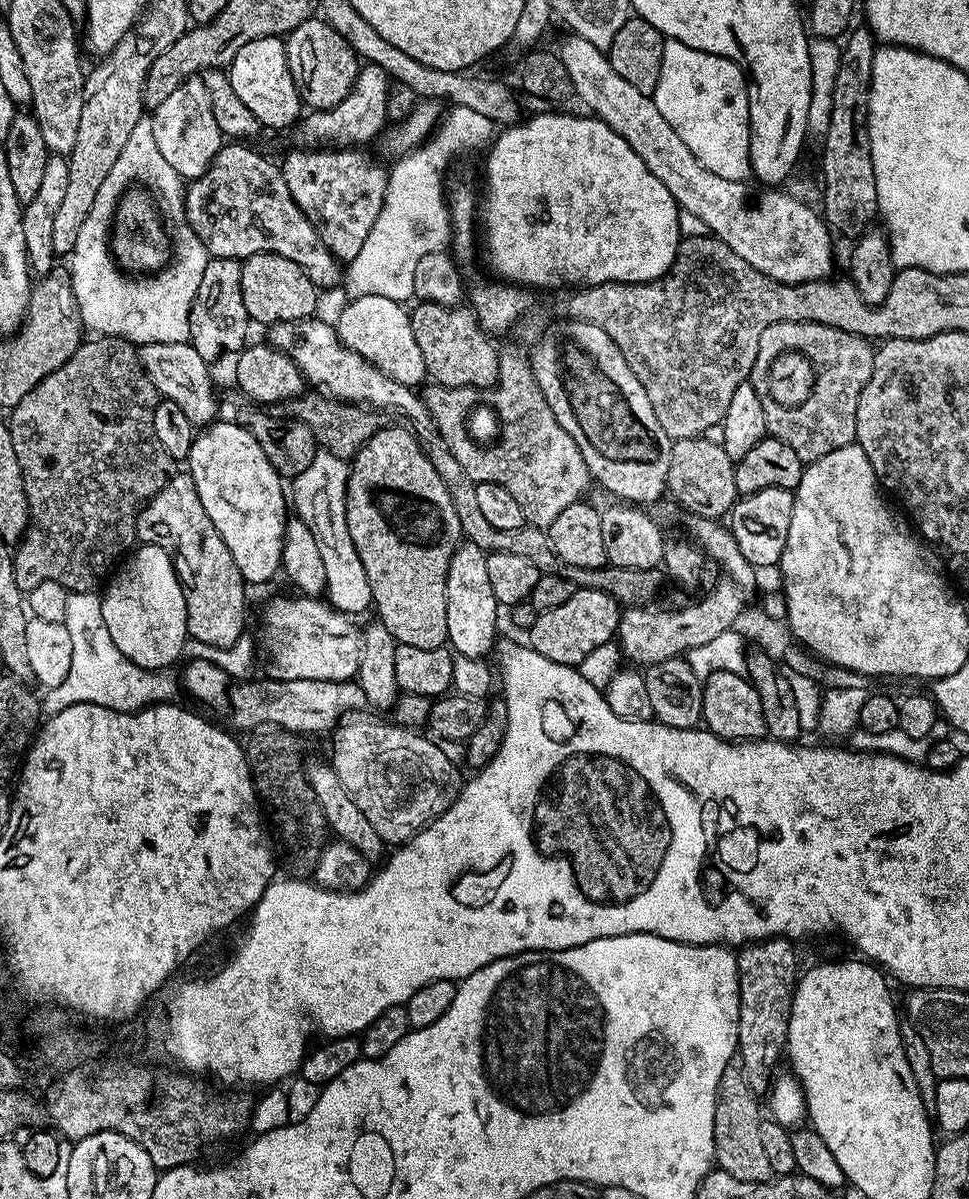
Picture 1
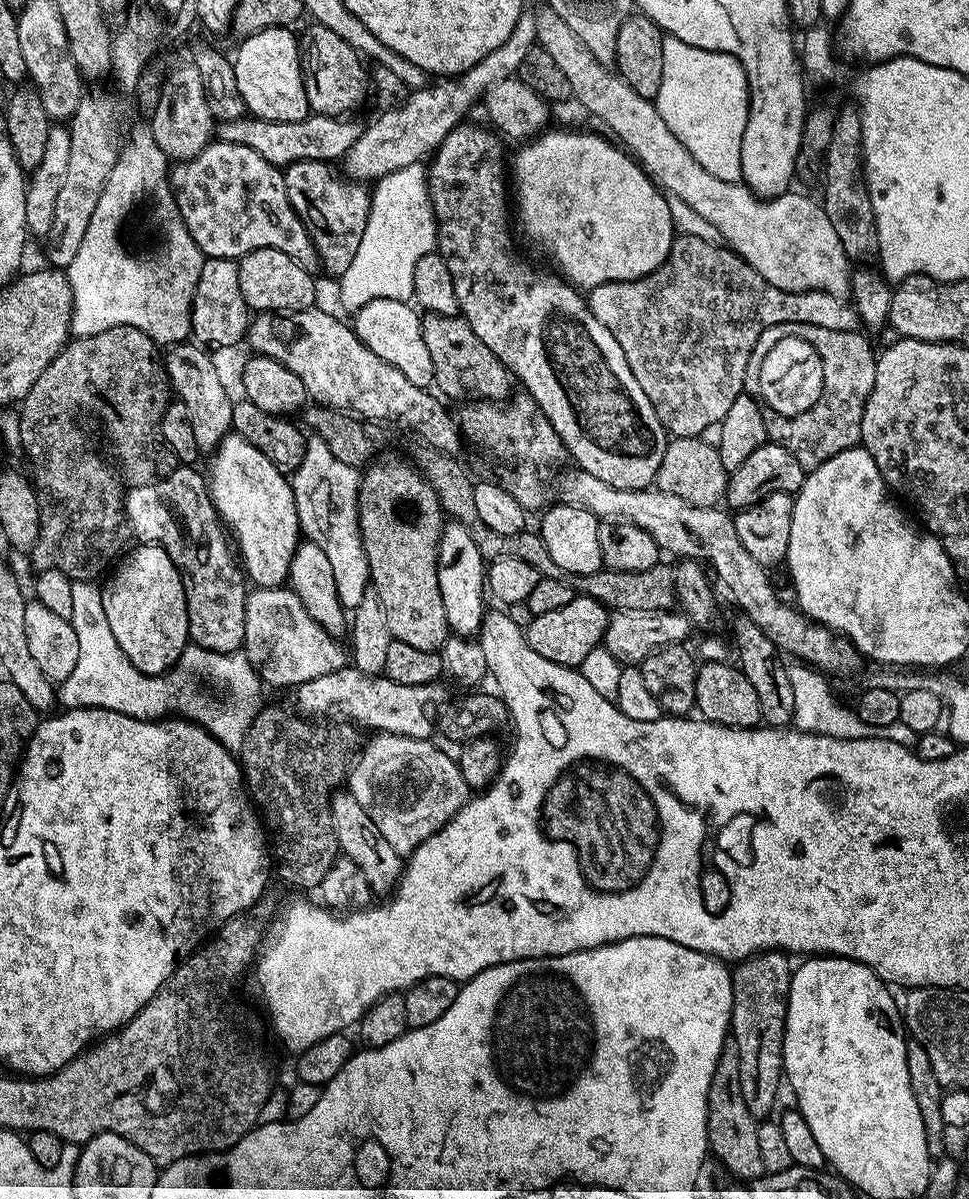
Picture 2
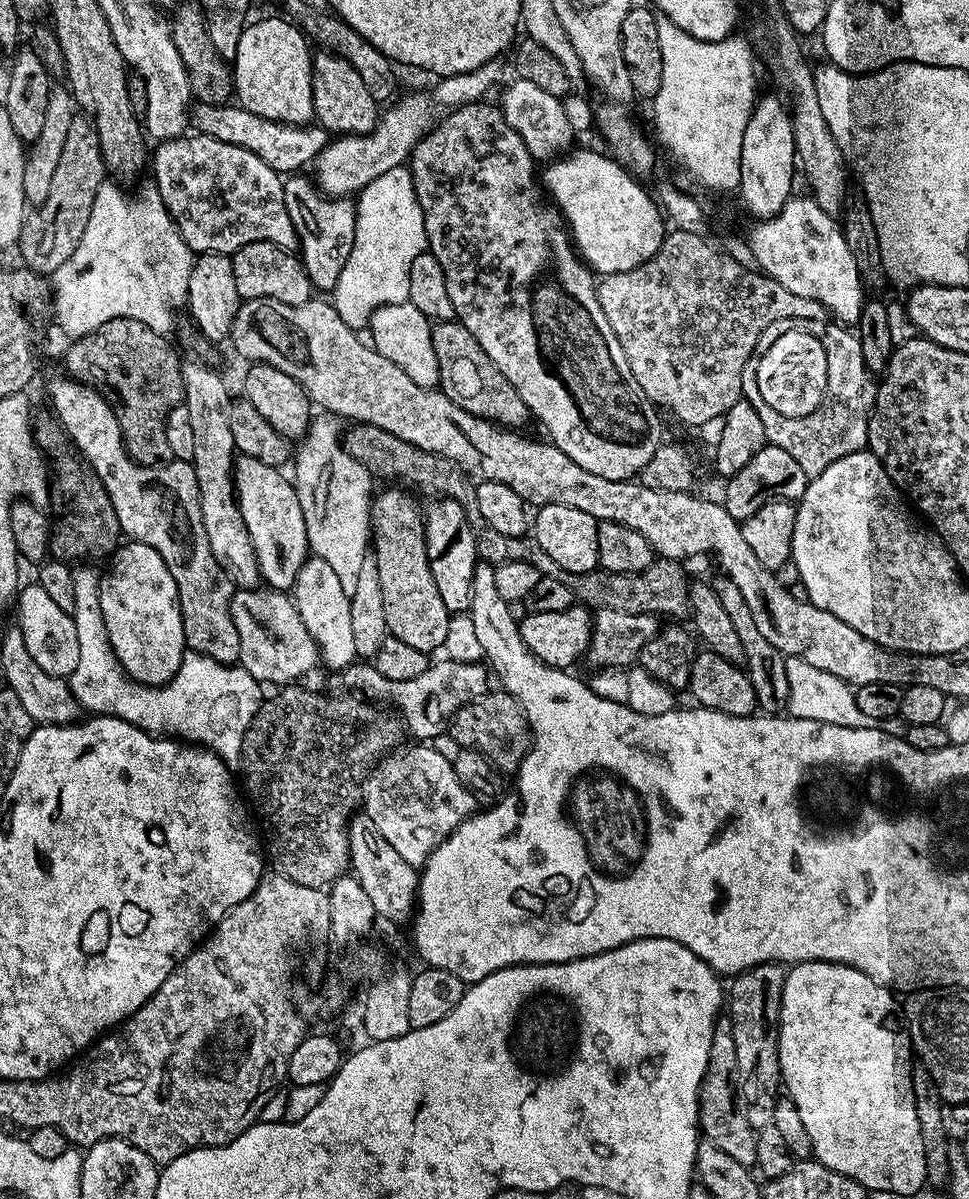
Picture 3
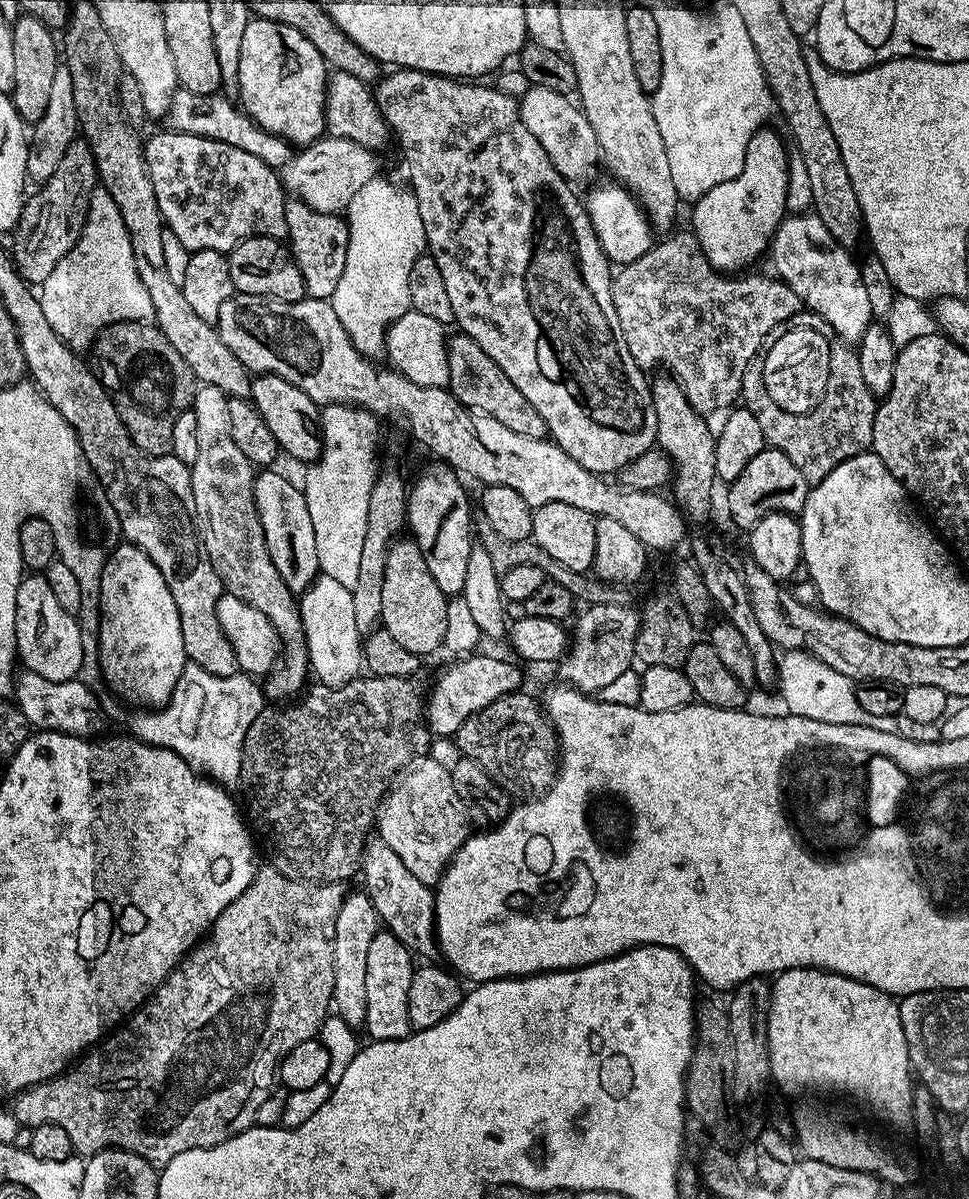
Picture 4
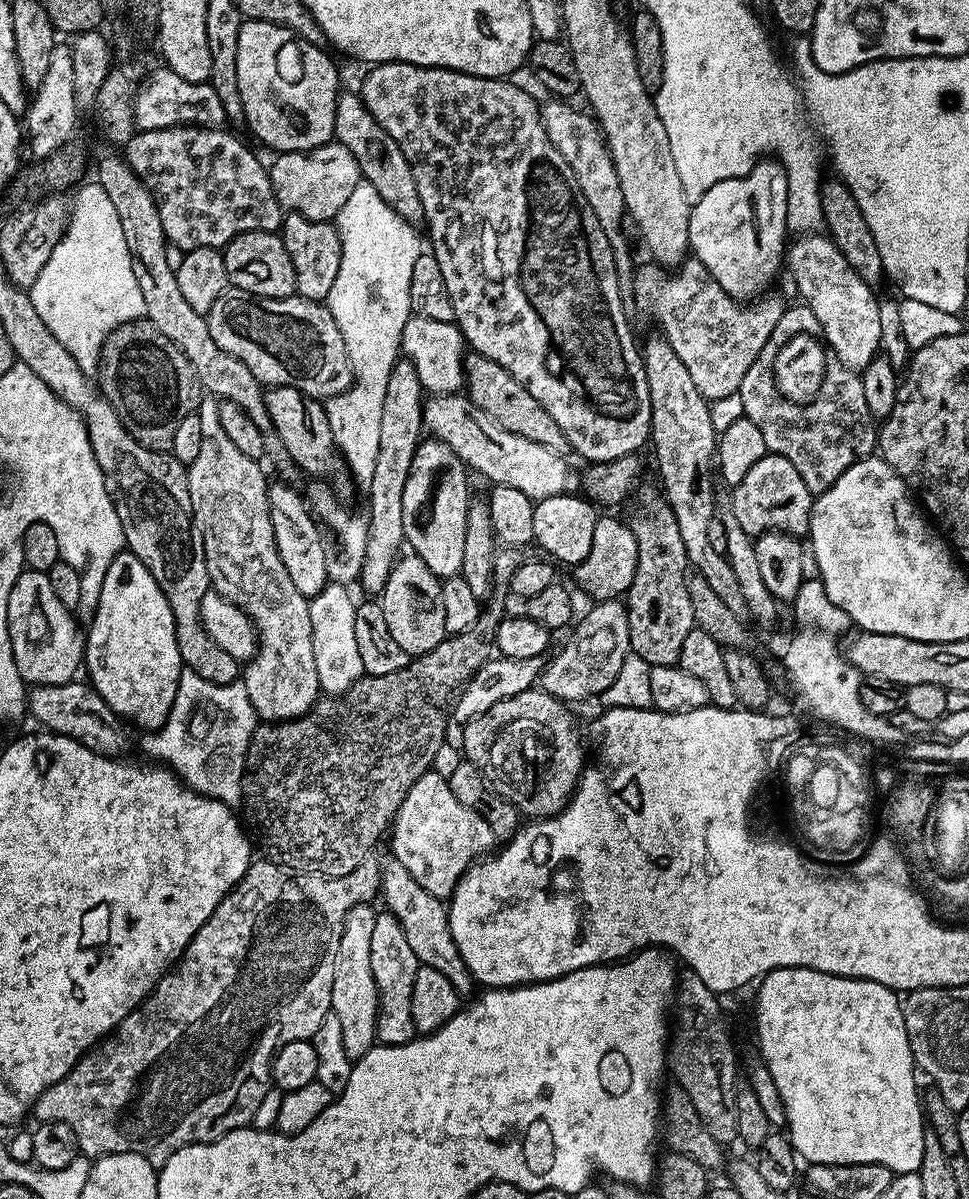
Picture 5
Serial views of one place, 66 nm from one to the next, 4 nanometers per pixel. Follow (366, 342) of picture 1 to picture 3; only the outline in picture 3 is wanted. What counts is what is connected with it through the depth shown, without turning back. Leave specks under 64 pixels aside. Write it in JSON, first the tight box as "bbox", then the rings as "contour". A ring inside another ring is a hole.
{"bbox":[370,303,440,388],"contour":[[[410,303],[382,306],[377,308],[370,321],[370,333],[372,332],[370,343],[377,352],[382,354],[382,358],[390,358],[390,362],[394,362],[394,366],[398,366],[402,374],[409,376],[416,385],[423,388],[436,388],[440,382],[440,362],[438,354],[434,352],[432,325],[433,321],[428,320],[426,314],[422,314],[422,310],[418,310]]]}

